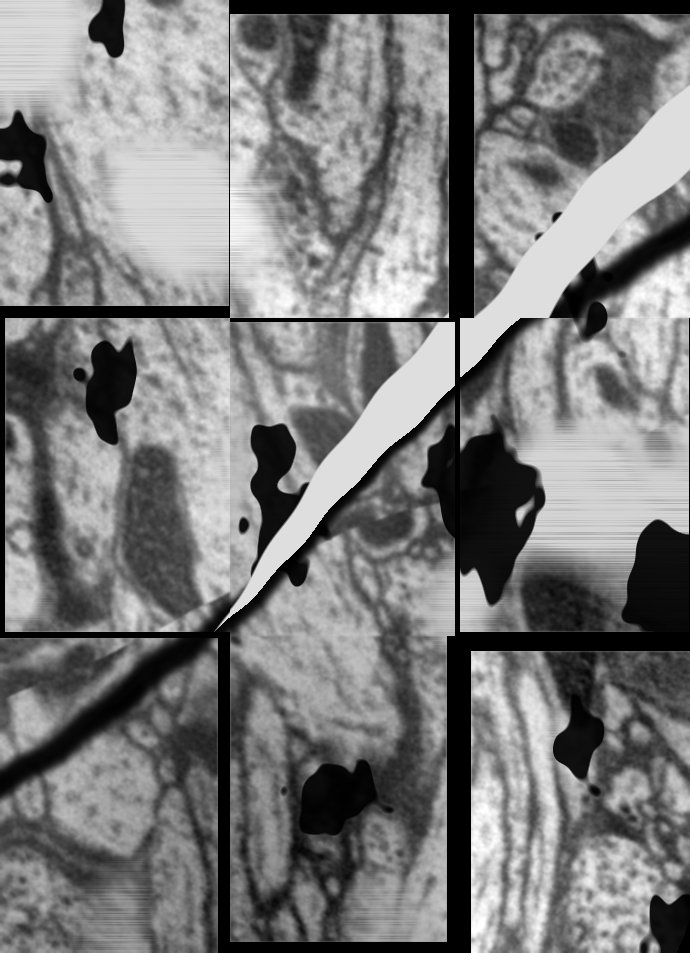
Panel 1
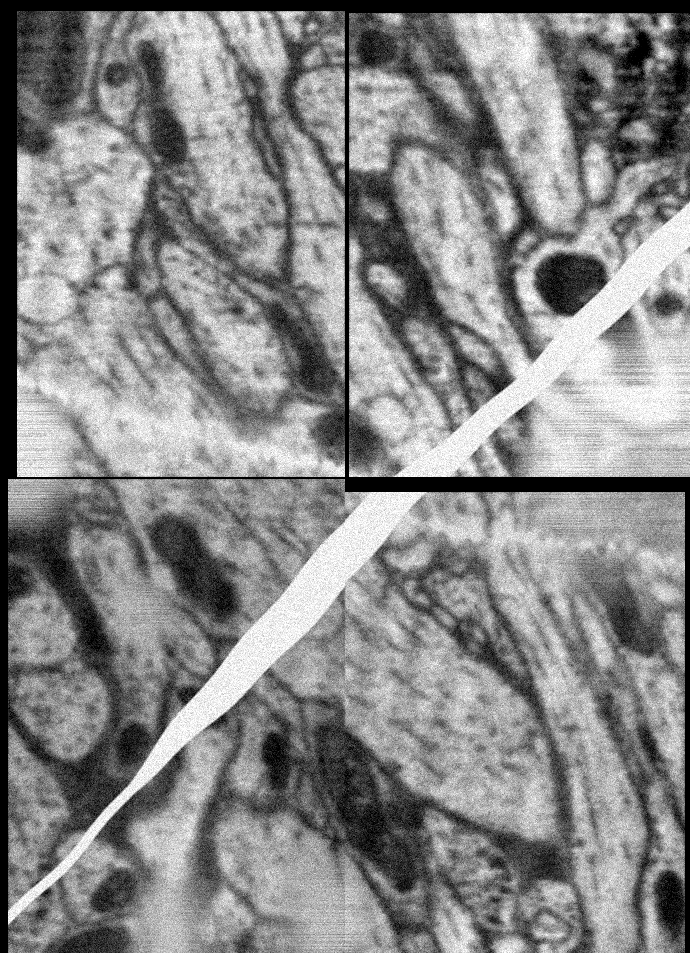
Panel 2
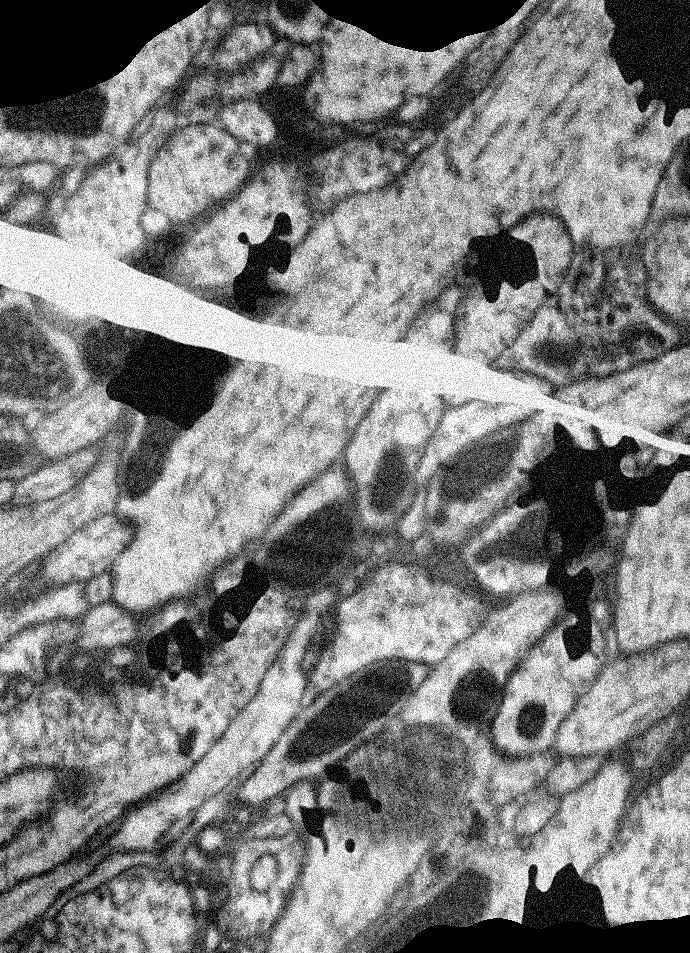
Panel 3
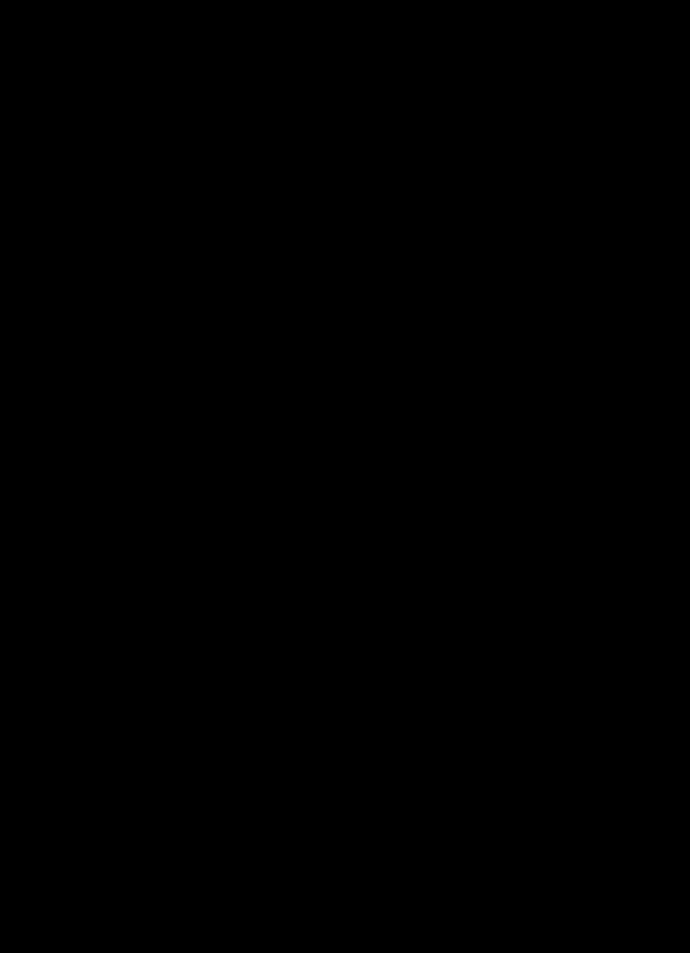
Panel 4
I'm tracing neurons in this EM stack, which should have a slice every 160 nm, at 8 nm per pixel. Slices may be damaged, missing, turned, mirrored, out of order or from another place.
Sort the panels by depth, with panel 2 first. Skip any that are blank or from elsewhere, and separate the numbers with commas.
2, 1, 3

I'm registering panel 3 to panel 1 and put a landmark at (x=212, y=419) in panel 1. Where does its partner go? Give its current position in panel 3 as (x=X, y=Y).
(x=337, y=322)

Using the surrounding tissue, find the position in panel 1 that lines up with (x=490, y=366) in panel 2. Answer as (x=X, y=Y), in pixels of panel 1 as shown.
(x=517, y=436)

